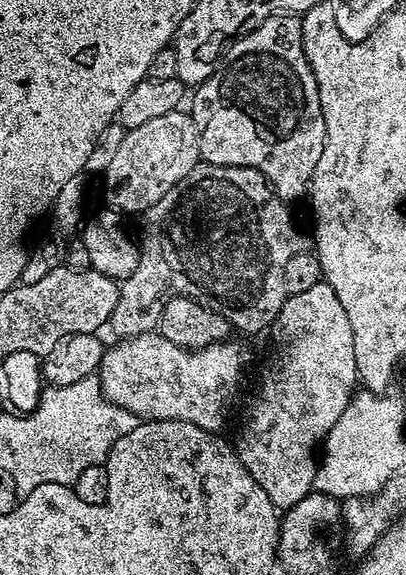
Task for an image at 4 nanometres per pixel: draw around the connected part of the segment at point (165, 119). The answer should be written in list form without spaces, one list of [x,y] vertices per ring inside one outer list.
[[[180,109],[167,112],[167,116],[158,116],[156,120],[147,120],[139,128],[127,130],[123,144],[119,144],[111,164],[107,164],[103,175],[105,181],[106,207],[122,215],[144,215],[150,210],[187,172],[194,170],[201,162],[199,136],[188,113],[181,114]]]

